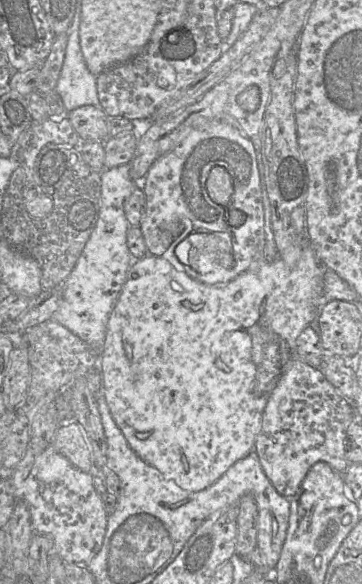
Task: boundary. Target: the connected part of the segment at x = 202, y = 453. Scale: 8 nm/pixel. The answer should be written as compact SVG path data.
M310 244L302 246L301 257L294 265L288 265L280 257L275 260L260 258L228 283L212 286L192 280L186 273L178 271L162 257L148 254L143 259L134 260L118 304L109 318L100 359L103 393L110 412L128 442L144 462L150 463L166 479L173 481L182 489L196 492L211 486L235 462L255 451L255 441L263 412L285 365L295 357L294 349L299 335L304 328L310 326L312 319L319 318L324 305L331 301L324 296L323 291L325 269Z

